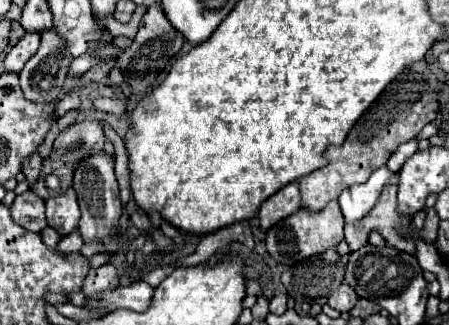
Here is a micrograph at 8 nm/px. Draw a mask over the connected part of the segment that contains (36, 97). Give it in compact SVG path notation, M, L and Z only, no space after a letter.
M42 30L38 52L26 62L20 72L20 86L24 96L34 102L50 102L60 96L68 66L74 58L66 48L66 38L58 30Z

